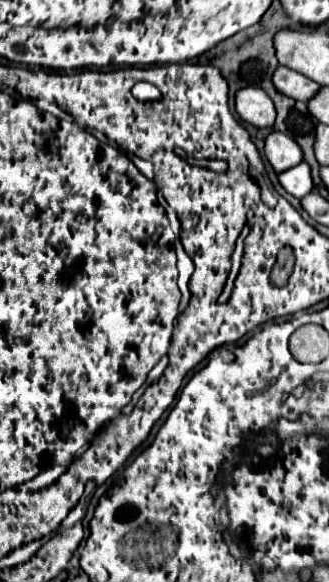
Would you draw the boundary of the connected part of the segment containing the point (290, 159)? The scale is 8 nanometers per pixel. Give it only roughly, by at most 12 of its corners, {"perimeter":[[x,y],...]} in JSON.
{"perimeter":[[272,130],[264,154],[276,172],[302,162],[302,150]]}

